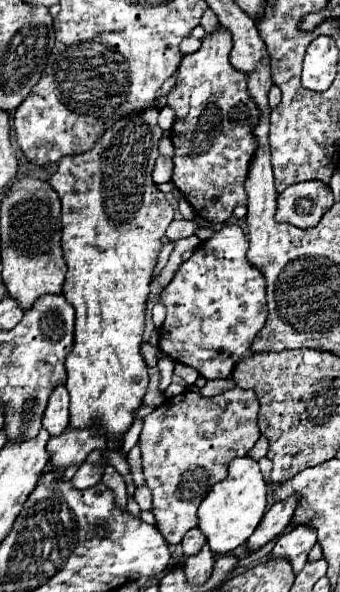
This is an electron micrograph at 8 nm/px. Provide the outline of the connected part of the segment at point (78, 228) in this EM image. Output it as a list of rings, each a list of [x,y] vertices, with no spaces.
[[[150,106],[146,110],[138,110],[114,122],[92,150],[64,156],[58,162],[58,170],[50,176],[50,184],[61,200],[61,245],[68,264],[62,292],[76,310],[74,348],[66,356],[70,428],[88,428],[94,432],[104,428],[106,442],[122,442],[122,436],[136,420],[136,412],[142,406],[150,382],[148,366],[140,352],[144,314],[156,260],[162,250],[162,236],[174,218],[172,204],[152,180],[152,168],[158,158],[158,140],[162,134],[164,132],[158,128],[158,108]]]

